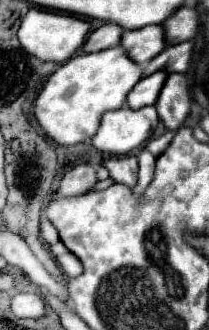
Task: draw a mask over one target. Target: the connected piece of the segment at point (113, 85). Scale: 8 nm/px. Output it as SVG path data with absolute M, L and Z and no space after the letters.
M121 47L75 55L63 63L43 85L35 99L35 117L43 133L57 145L77 145L91 139L105 111L121 109L127 93L141 79L141 65L133 63Z

